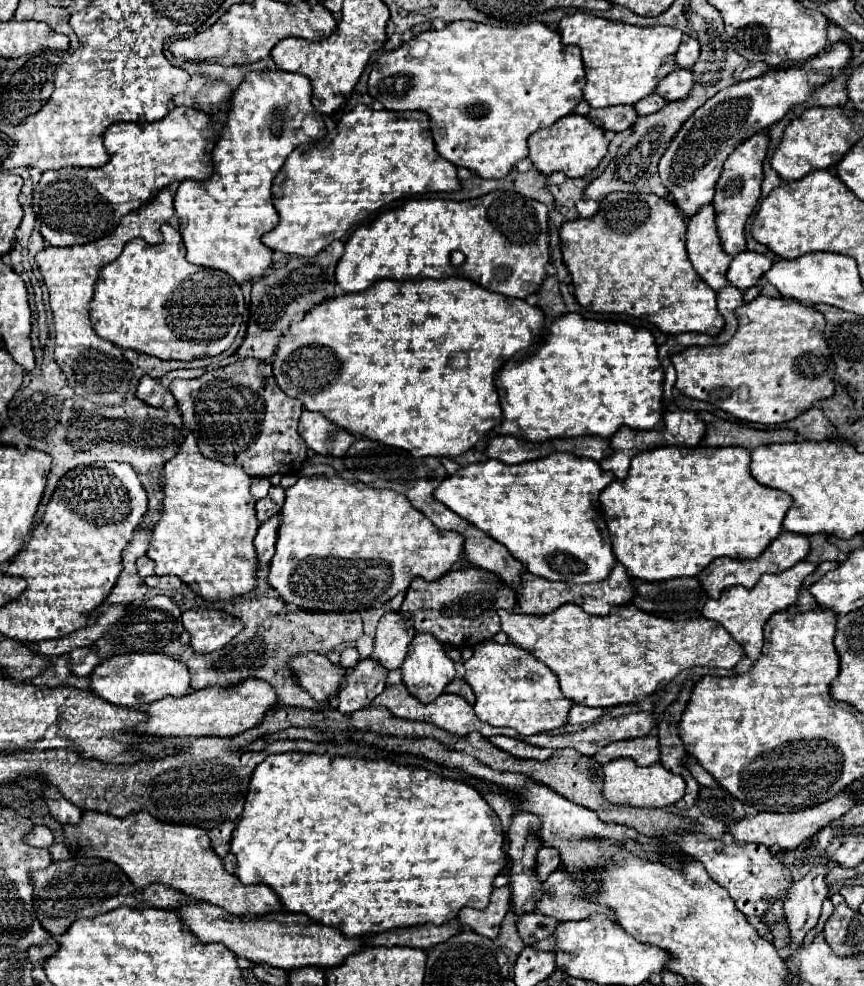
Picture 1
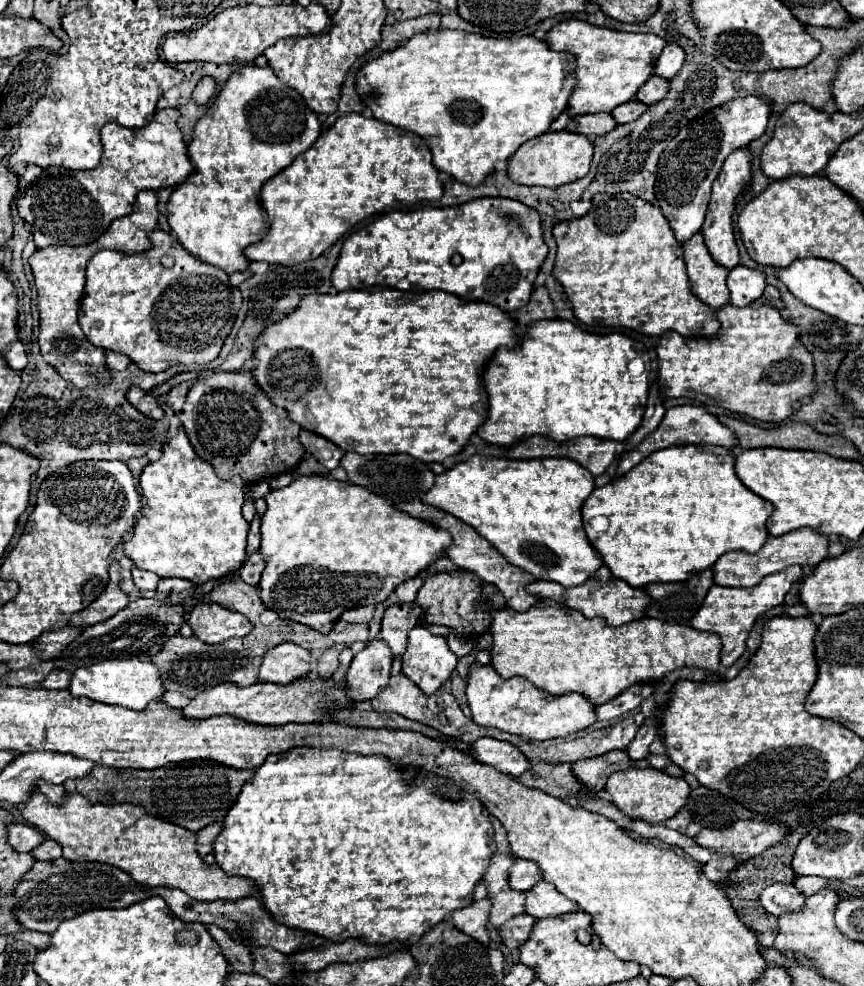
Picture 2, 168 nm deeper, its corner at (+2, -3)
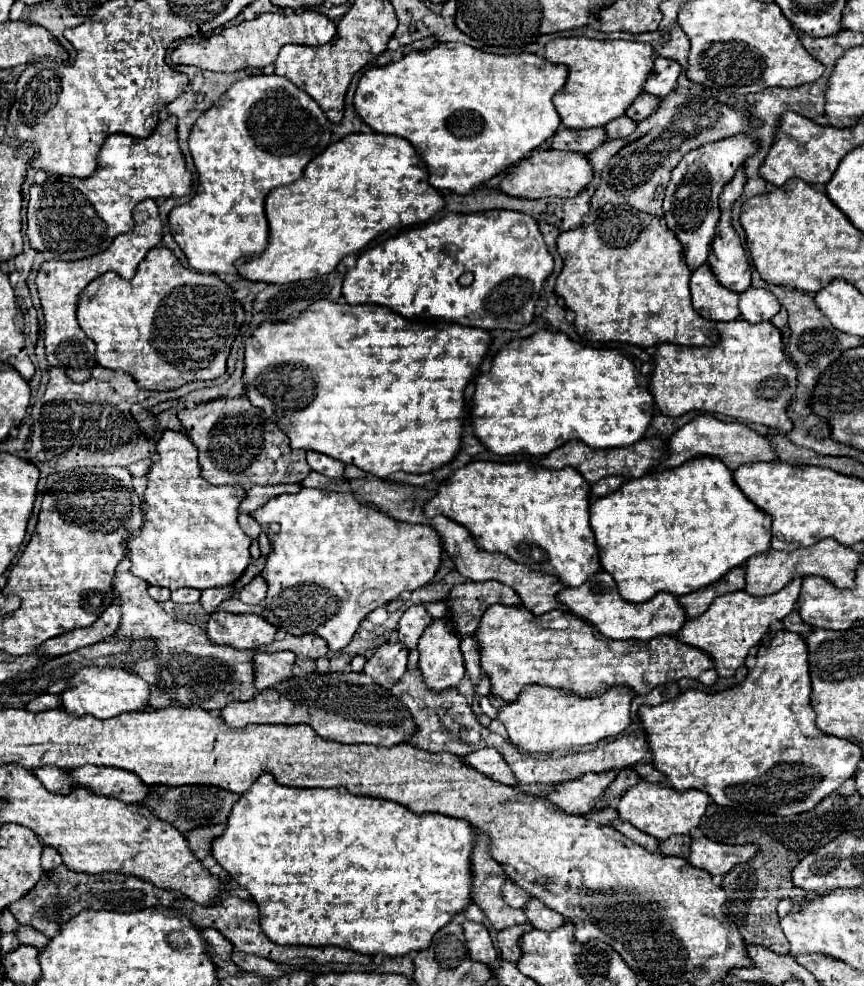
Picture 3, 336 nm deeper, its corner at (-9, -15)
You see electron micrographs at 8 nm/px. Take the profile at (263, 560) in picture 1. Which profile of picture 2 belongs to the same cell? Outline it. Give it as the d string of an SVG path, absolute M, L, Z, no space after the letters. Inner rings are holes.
M256 550L248 556L248 560L244 562L244 566L240 568L240 578L246 582L246 584L252 584L256 586L260 582L260 574L264 570L264 558L262 558L262 552Z

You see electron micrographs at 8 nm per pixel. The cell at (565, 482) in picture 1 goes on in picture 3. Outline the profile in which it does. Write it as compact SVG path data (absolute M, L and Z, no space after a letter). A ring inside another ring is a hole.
M473 460L467 466L453 470L453 474L437 488L437 494L427 500L423 512L427 516L443 514L449 520L465 526L475 544L487 552L505 554L531 570L557 576L567 586L579 586L601 568L593 532L589 528L589 490L591 484L583 480L583 476L575 472L575 468L549 470L523 461L499 464Z

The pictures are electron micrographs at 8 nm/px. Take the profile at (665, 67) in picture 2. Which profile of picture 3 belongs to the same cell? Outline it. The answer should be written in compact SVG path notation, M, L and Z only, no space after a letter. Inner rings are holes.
M657 58L651 68L651 76L647 78L647 86L643 86L643 92L663 98L675 88L677 76L679 76L679 64L675 60Z

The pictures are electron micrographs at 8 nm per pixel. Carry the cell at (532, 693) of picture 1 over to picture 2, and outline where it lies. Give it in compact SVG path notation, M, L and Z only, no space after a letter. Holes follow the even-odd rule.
M474 662L470 666L466 696L472 710L472 720L478 726L498 728L528 740L548 740L568 736L596 722L594 706L582 694L568 692L562 696L550 696L548 692L536 688L528 680L504 680L500 674L494 672L492 664L482 666Z

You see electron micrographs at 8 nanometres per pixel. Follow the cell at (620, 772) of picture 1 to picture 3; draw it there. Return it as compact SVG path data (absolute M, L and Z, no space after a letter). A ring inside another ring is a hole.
M641 780L619 798L617 812L623 820L631 822L641 832L651 834L657 840L667 840L669 836L675 836L675 834L689 834L691 828L695 828L699 824L709 802L711 802L711 798L701 790L677 792L669 786Z

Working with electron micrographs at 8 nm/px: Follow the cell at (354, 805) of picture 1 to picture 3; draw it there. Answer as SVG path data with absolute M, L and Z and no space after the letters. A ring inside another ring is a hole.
M263 774L233 806L225 832L217 836L211 848L213 858L227 870L227 874L245 888L261 914L261 930L281 946L341 946L369 956L405 956L429 948L433 934L443 928L455 912L465 910L471 904L471 870L469 856L475 842L475 830L471 824L459 818L443 814L413 814L405 806L391 800L377 800L365 796L353 796L345 788L289 788L275 782L271 774Z

